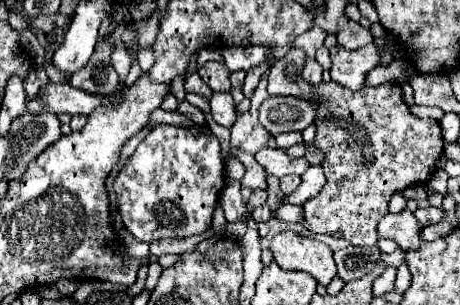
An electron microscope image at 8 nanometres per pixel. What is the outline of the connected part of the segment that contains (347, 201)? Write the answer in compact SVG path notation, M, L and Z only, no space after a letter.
M291 47L285 57L273 63L267 75L269 95L323 99L315 121L315 145L325 151L321 167L327 183L303 205L305 219L313 233L341 233L351 245L373 247L379 241L377 223L387 215L391 195L415 183L429 181L435 163L443 153L439 121L413 117L401 97L401 87L393 81L359 91L351 91L333 81L313 87L301 77L305 59L303 49Z

